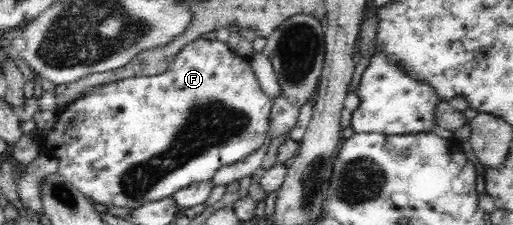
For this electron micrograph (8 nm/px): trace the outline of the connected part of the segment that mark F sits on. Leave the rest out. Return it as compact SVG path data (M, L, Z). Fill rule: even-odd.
M202 37L192 44L187 44L174 57L166 72L154 76L135 76L125 78L110 84L101 85L93 90L86 90L81 97L66 105L65 112L59 114L55 128L43 132L43 149L51 150L51 154L59 160L59 174L62 174L71 184L74 184L86 197L97 204L105 206L119 206L139 208L148 202L155 202L171 196L177 190L197 184L198 182L211 181L215 172L223 166L231 166L259 150L265 143L270 123L270 114L273 99L267 95L250 66L250 60L232 52L226 43L219 40L206 40Z

